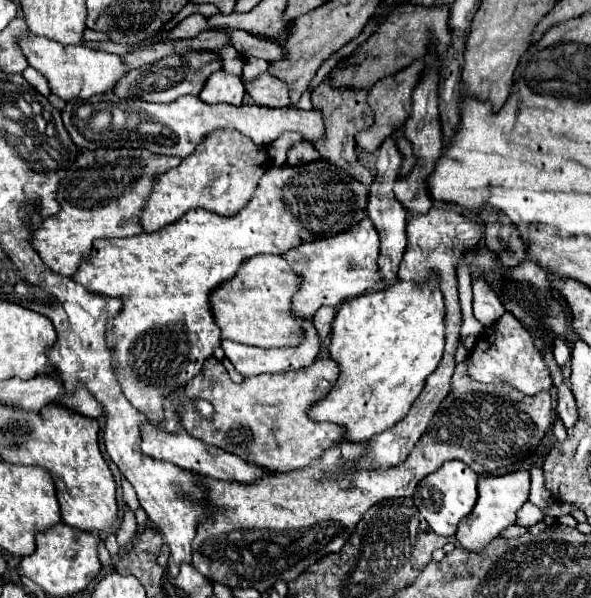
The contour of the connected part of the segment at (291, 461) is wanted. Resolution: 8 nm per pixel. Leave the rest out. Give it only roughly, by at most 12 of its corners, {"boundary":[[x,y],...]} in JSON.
{"boundary":[[209,357],[183,387],[189,435],[277,473],[347,441],[309,407],[337,363],[233,383]]}

